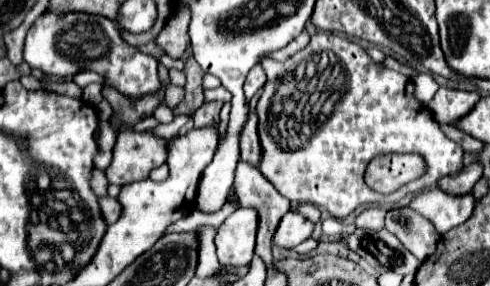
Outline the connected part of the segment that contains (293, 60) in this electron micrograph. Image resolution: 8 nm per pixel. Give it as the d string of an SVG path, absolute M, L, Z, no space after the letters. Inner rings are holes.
M320 31L312 35L310 43L302 51L288 57L284 63L266 57L260 65L268 81L256 111L260 117L258 137L262 145L258 169L276 187L276 191L292 203L312 203L326 209L332 217L344 219L360 205L394 205L406 195L434 189L438 177L452 175L462 169L464 151L440 131L430 111L420 111L422 103L414 97L412 79L378 65L358 43ZM382 151L418 151L426 159L428 171L412 183L412 191L378 195L364 183L364 171L370 155L380 155Z

